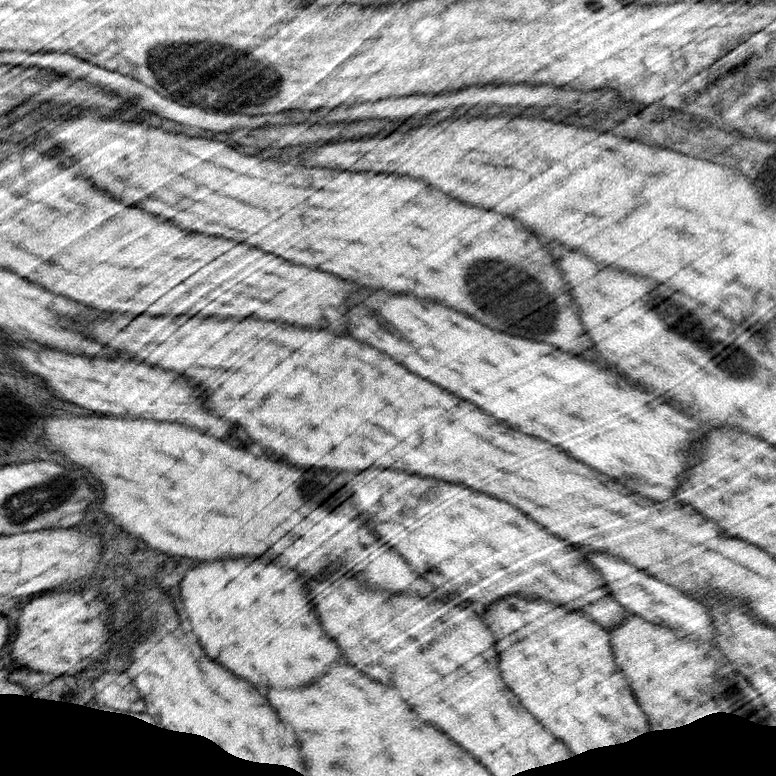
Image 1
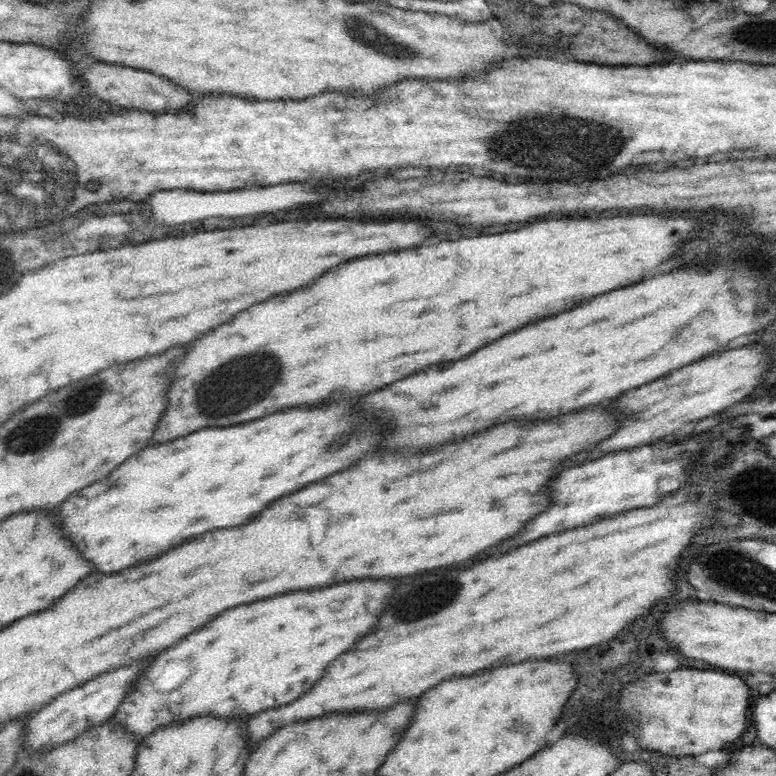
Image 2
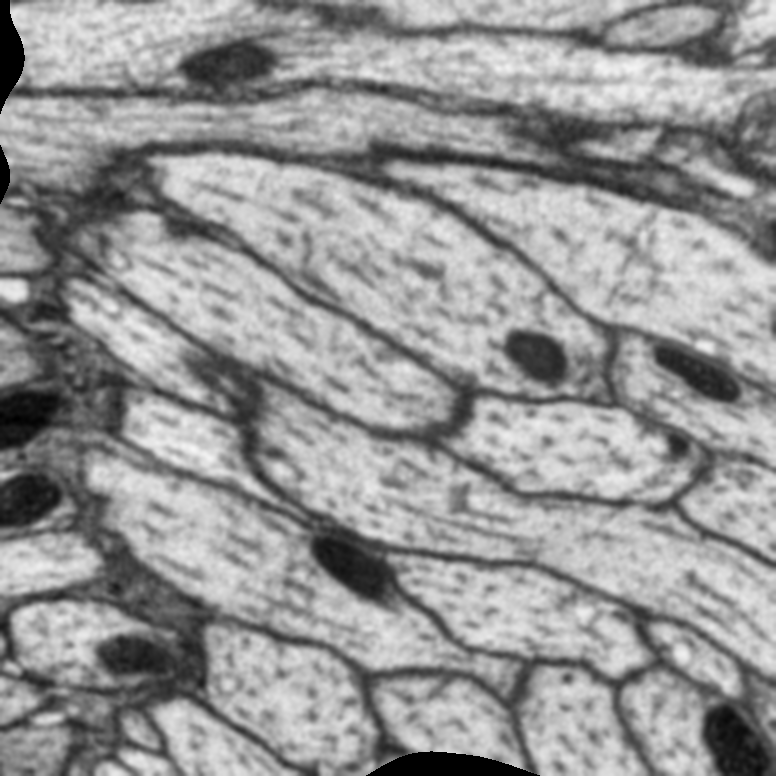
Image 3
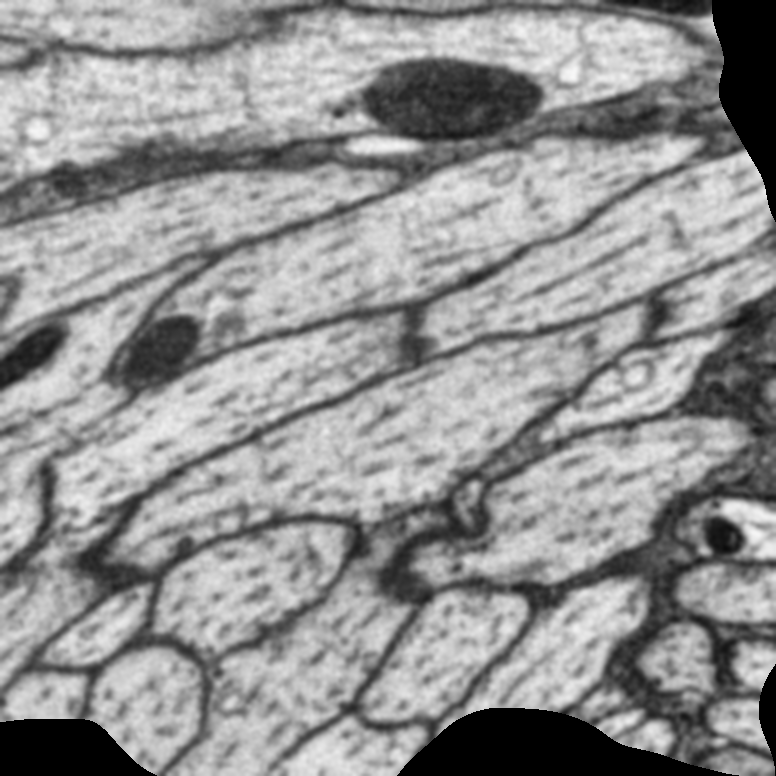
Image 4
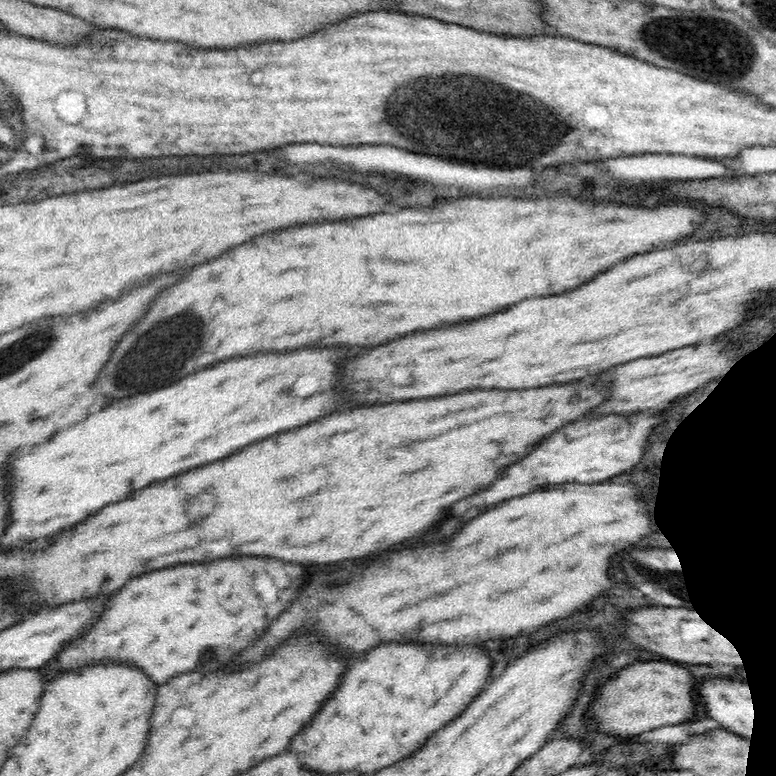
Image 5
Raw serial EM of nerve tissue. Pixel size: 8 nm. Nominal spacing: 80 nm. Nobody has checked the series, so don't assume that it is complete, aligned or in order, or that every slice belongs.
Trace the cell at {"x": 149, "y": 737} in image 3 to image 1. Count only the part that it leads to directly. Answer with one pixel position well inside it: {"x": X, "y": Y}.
{"x": 116, "y": 691}

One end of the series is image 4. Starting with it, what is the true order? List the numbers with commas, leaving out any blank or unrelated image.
4, 5, 1, 2, 3

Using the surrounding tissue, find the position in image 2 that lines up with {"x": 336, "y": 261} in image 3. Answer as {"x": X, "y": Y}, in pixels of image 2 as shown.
{"x": 436, "y": 320}

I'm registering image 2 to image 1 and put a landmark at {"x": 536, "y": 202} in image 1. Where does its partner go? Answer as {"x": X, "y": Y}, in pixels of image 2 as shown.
{"x": 225, "y": 297}

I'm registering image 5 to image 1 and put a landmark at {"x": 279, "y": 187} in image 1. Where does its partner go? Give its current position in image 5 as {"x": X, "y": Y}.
{"x": 394, "y": 245}

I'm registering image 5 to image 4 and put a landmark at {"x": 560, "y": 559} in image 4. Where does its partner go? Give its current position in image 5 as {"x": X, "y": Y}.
{"x": 535, "y": 604}

